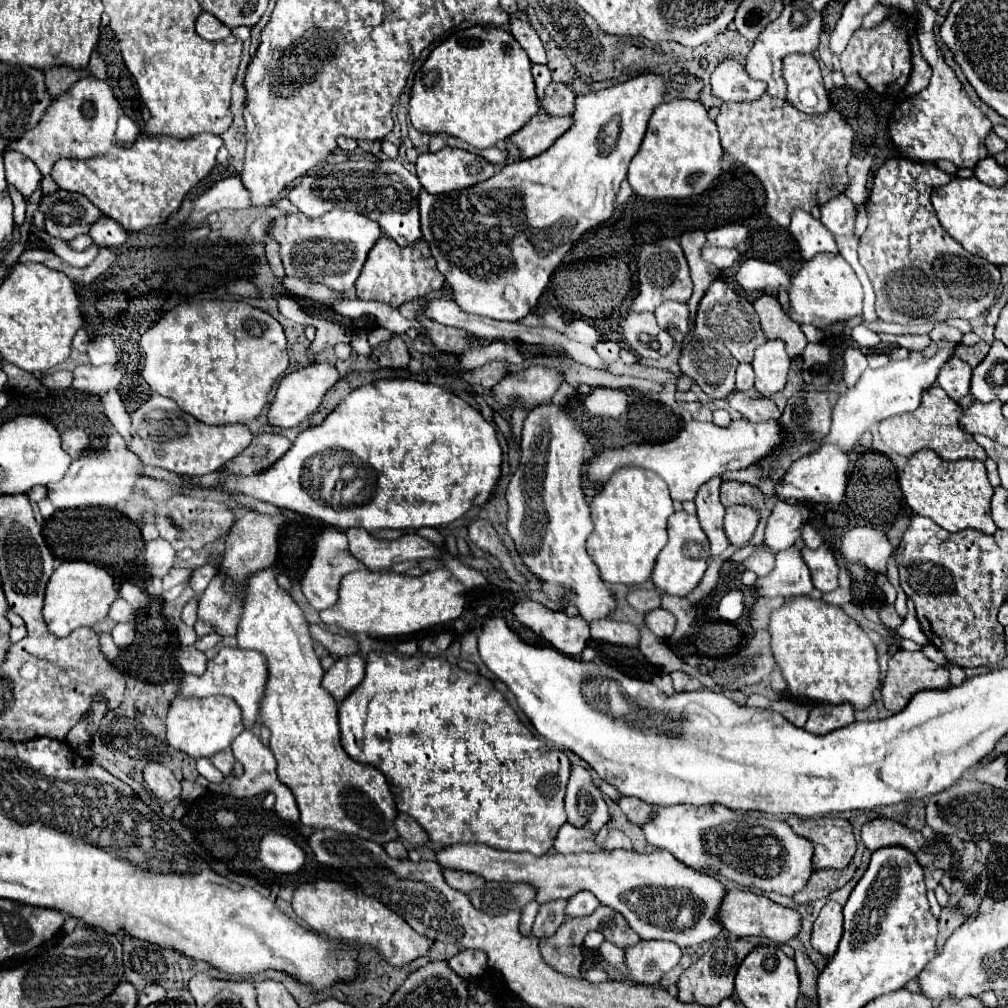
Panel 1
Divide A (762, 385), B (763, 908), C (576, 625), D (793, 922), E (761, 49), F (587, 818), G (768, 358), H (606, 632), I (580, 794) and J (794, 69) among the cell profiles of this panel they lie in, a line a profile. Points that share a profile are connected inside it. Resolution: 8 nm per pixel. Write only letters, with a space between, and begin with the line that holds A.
A G
B D
C
E
F I
H
J

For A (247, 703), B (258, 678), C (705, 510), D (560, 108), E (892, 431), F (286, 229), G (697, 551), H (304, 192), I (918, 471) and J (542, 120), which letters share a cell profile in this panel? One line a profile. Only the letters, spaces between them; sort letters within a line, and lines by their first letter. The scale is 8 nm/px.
A B
C
D
E
F
G
H
I
J

